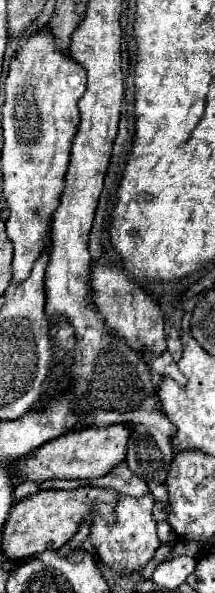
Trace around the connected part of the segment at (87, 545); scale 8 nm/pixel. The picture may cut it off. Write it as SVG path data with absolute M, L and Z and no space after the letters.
M81 522L81 524L79 524L75 536L67 542L67 546L61 548L61 554L67 554L71 548L85 548L85 550L91 552L91 554L95 552L95 550L93 550L93 544L91 544L91 540L89 540L89 524L87 524L87 522Z

